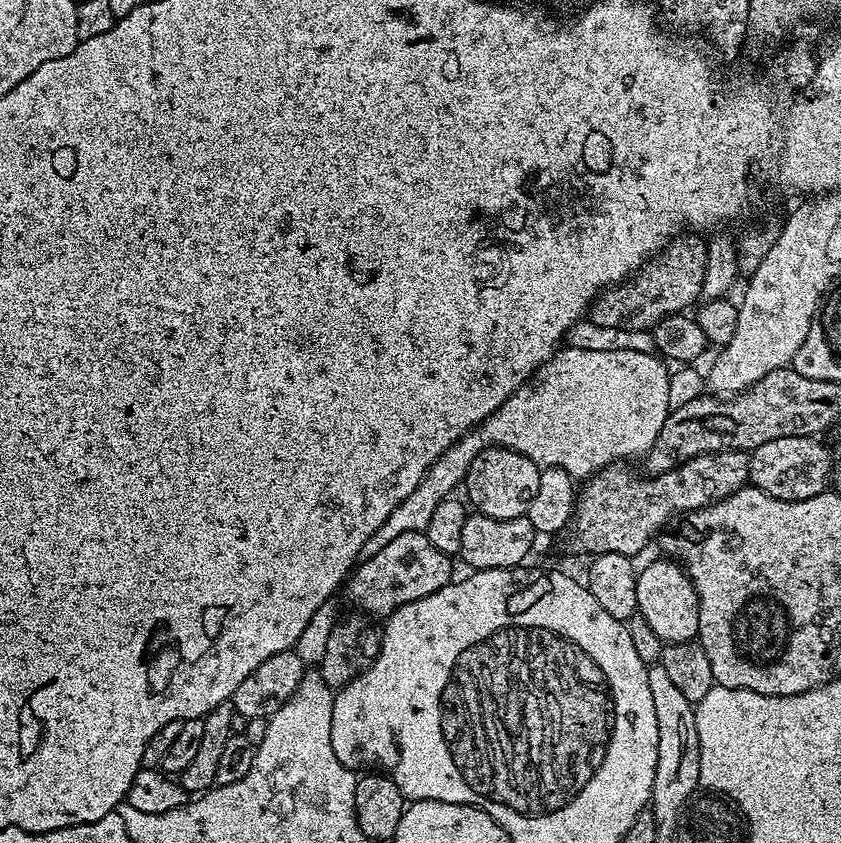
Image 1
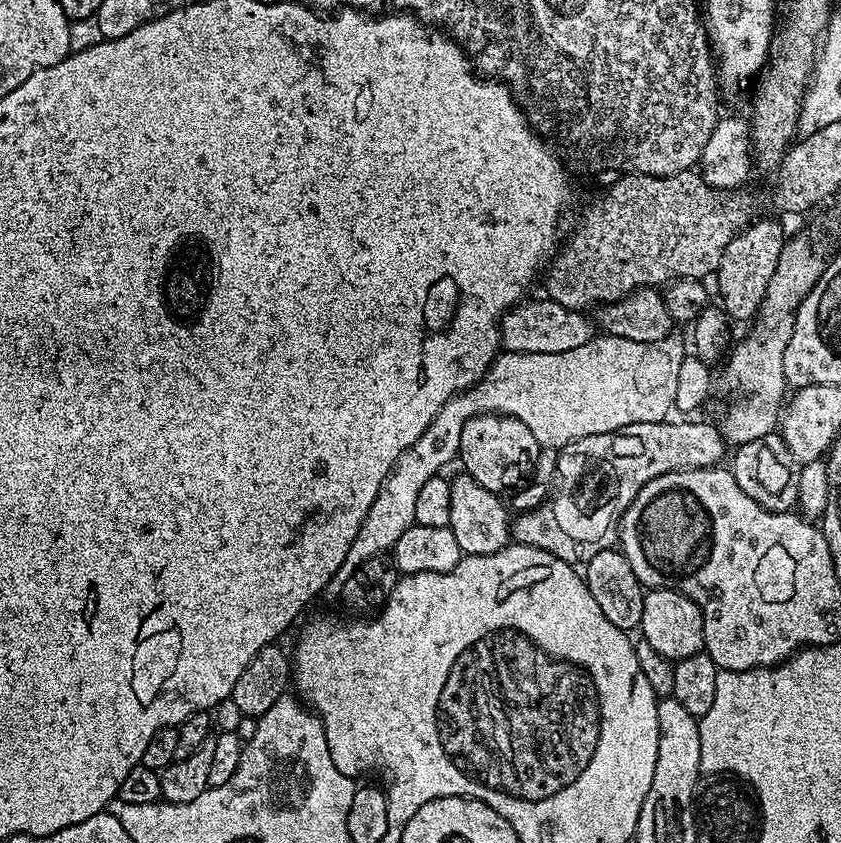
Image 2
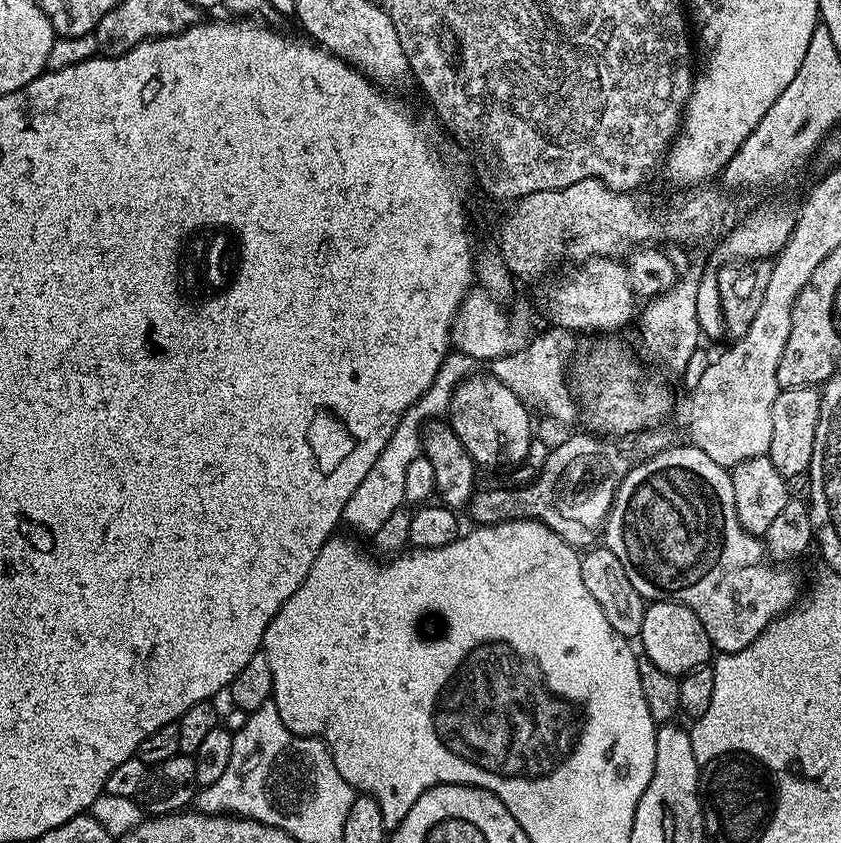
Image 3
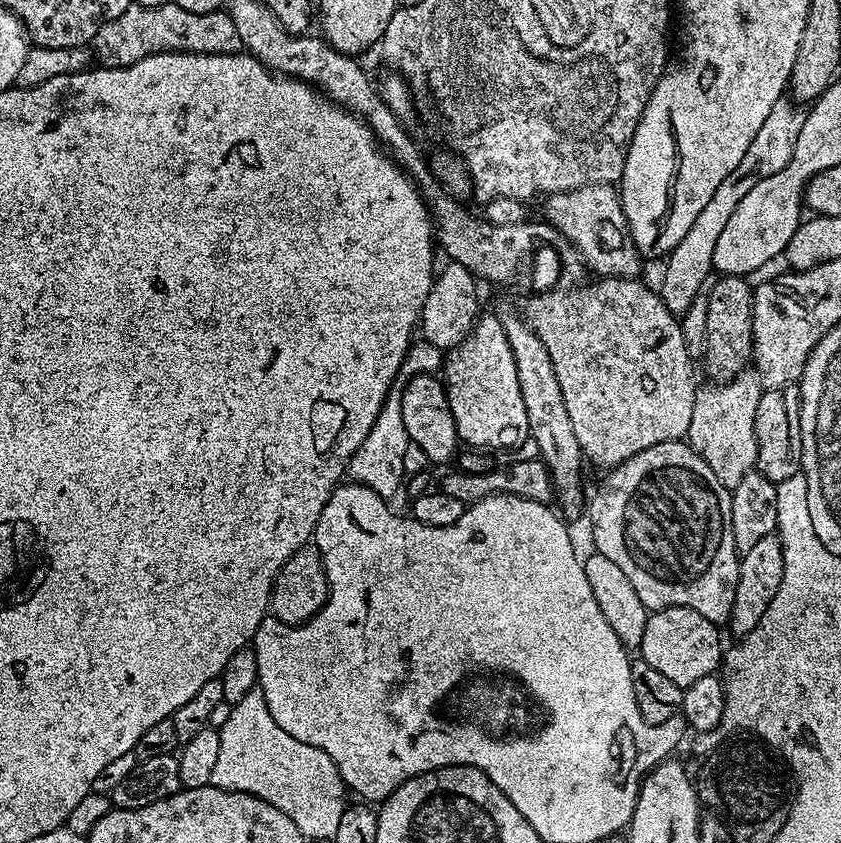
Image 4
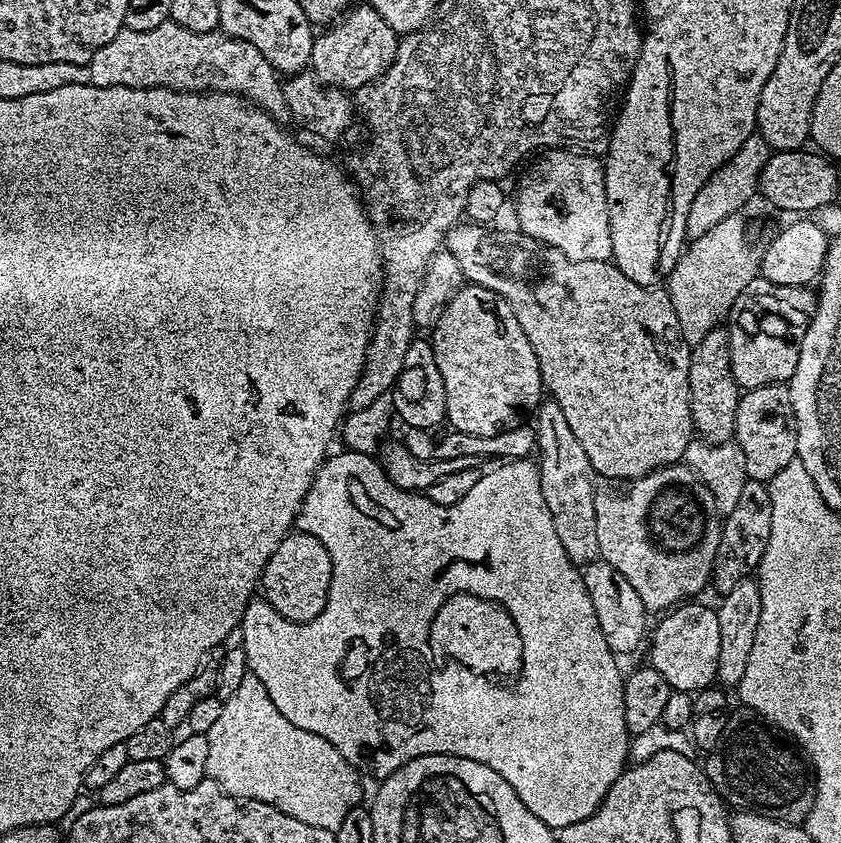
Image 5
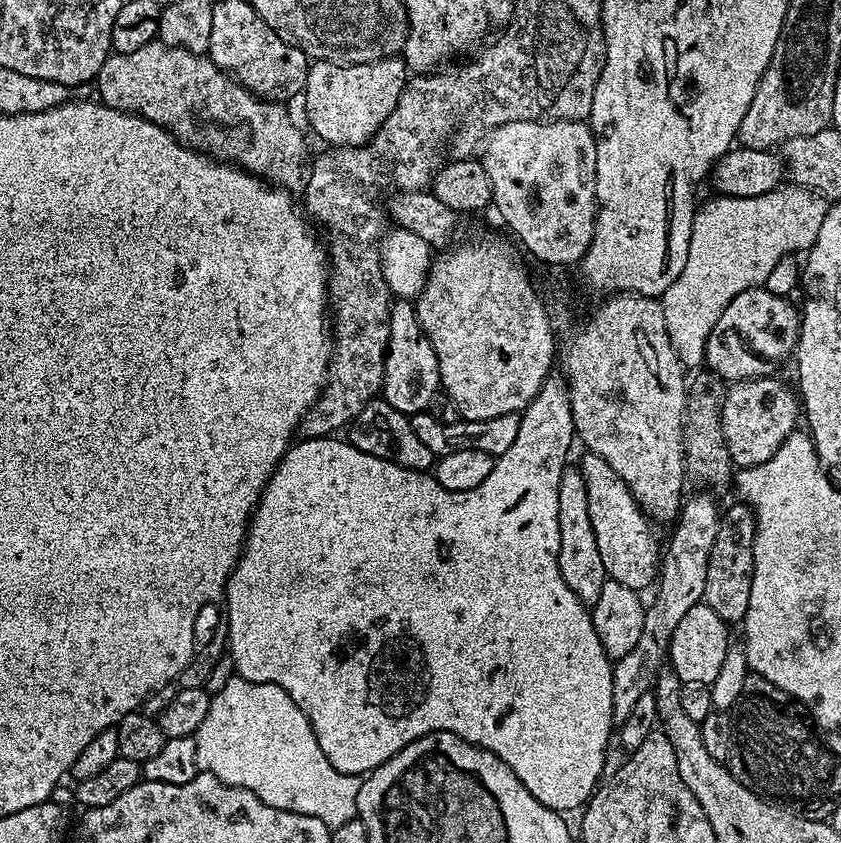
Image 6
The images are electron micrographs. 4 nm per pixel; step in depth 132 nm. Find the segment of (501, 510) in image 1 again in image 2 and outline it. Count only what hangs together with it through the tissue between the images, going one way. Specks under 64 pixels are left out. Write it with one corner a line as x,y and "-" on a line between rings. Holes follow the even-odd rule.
484,413
470,418
466,426
462,426
458,460
464,463
463,471
474,478
478,486
484,486
486,490
497,494
505,494
535,473
540,449
534,434
530,434
530,430
522,426
518,418

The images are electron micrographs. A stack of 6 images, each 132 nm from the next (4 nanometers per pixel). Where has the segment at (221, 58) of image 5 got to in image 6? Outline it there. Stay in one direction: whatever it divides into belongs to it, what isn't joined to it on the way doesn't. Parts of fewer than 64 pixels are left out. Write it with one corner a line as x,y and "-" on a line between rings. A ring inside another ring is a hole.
159,39
151,40
138,50
130,50
130,54
112,52
106,62
102,62
102,70
98,70
94,92
97,92
95,95
99,103
146,118
171,132
184,147
195,148
197,152
217,162
234,164
269,185
300,194
306,182
310,182
312,160
308,156
308,144
299,126
288,117
284,109
287,107
283,103
261,98
250,89
242,87
236,79
208,59
207,55
161,44

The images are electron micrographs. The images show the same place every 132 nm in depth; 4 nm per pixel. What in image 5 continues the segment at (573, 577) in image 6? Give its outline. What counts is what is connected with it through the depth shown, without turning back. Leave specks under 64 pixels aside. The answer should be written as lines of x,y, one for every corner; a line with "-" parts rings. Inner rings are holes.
541,399
535,416
535,451
538,453
542,498
546,498
546,510
550,510
550,518
554,518
558,542
562,542
562,550
566,550
566,558
570,558
572,564
593,564
600,559
600,547
598,522
594,519
594,494
598,480
590,466
590,458
586,458
582,442
574,438
574,430
570,430
570,422
566,422
566,414
562,414
562,406
558,406
556,400

